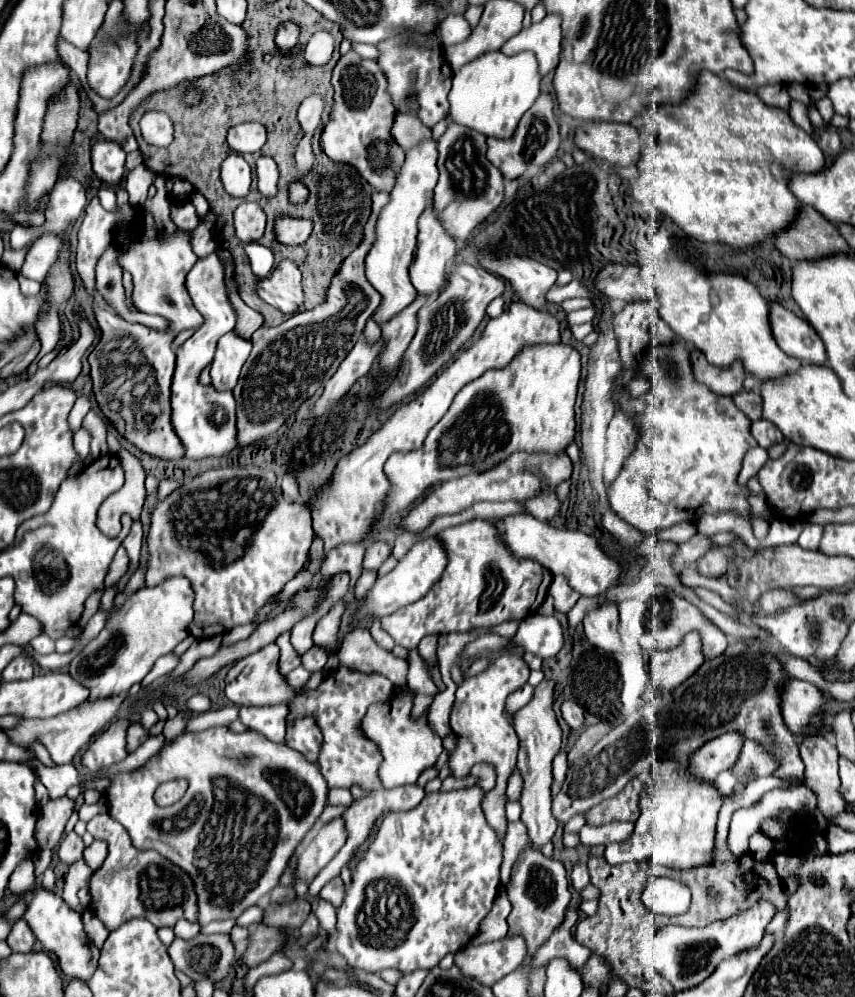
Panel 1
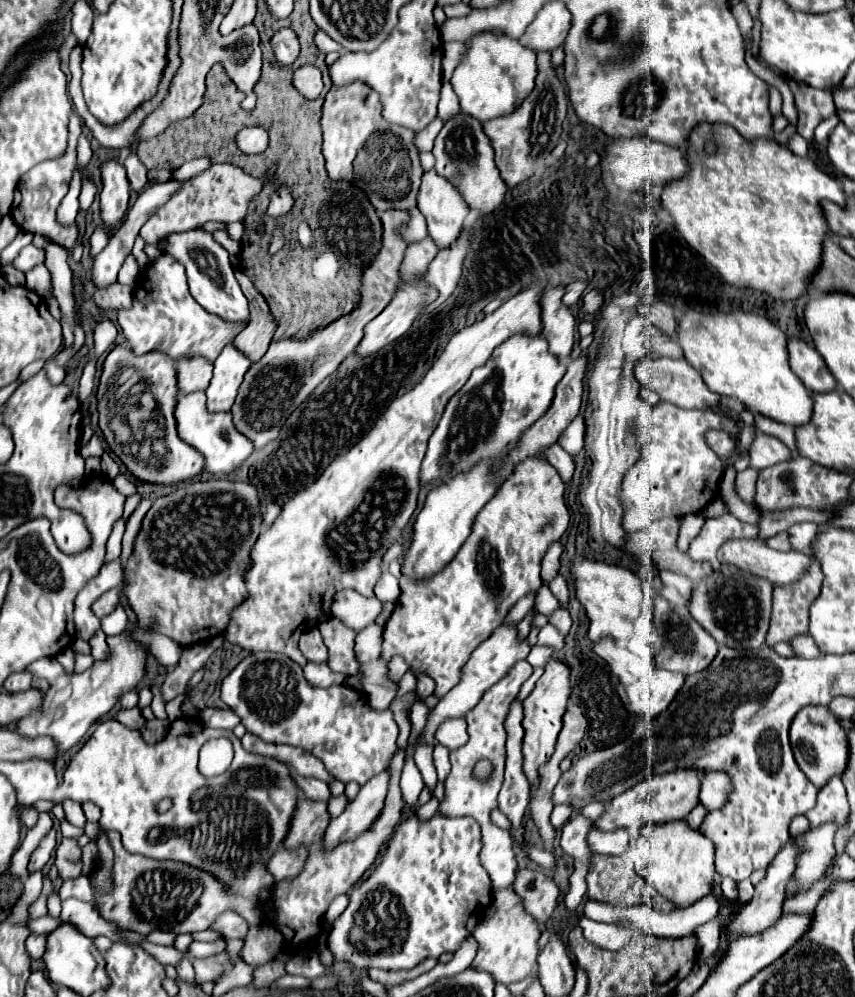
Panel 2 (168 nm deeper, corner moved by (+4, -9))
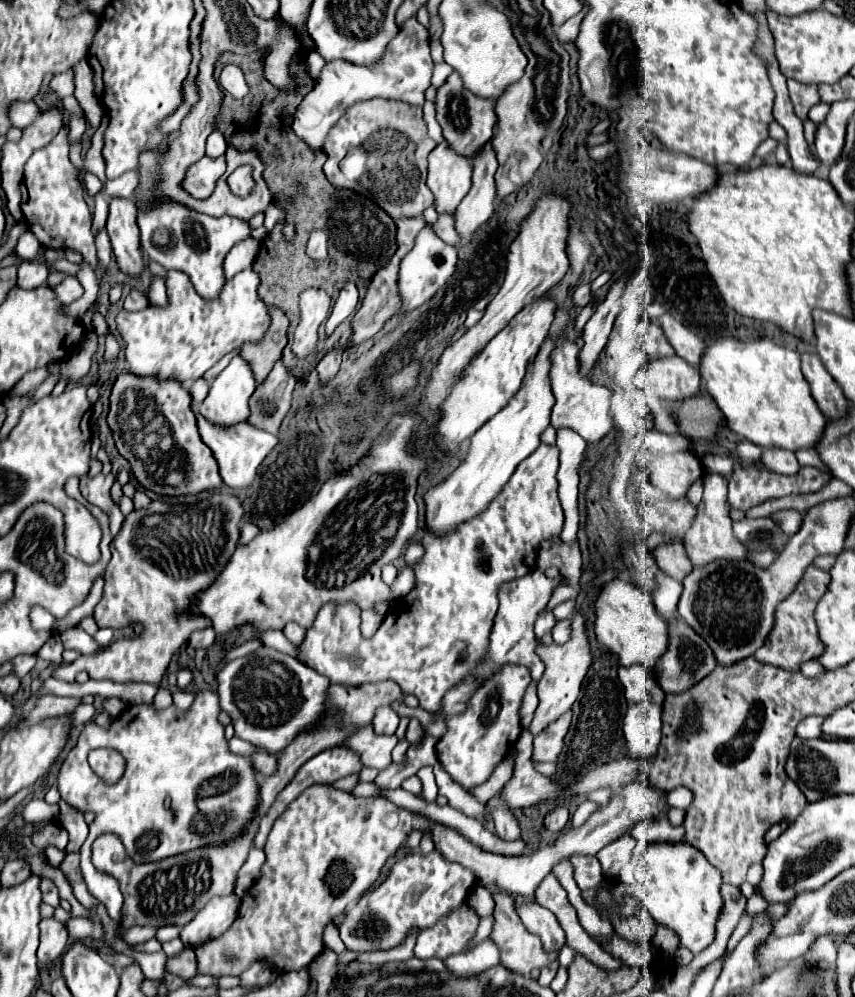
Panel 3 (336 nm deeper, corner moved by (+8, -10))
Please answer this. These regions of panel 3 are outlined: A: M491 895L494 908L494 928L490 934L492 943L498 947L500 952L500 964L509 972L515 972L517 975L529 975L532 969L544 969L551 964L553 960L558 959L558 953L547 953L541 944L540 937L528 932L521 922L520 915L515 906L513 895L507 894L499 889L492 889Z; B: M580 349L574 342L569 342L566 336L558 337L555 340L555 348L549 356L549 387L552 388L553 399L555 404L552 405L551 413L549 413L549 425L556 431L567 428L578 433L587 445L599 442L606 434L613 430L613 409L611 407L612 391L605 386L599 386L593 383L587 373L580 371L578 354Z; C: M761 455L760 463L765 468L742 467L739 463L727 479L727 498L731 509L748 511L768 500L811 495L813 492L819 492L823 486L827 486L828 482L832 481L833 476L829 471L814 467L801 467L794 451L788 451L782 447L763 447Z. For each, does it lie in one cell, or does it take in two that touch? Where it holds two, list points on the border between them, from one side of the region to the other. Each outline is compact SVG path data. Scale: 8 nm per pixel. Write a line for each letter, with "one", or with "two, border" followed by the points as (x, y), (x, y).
A: one
B: one
C: two, border (801, 467), (790, 475), (764, 468)

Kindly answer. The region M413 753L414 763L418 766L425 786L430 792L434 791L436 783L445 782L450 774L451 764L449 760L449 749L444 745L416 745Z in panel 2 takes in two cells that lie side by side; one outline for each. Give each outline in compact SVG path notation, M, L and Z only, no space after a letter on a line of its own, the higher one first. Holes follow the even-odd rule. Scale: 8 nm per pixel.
M416 745L413 753L414 763L418 766L425 786L430 792L434 791L436 783L438 783L437 771L433 763L433 746L431 745Z
M442 744L433 746L433 763L437 771L438 781L440 781L440 783L445 782L451 770L449 749Z

